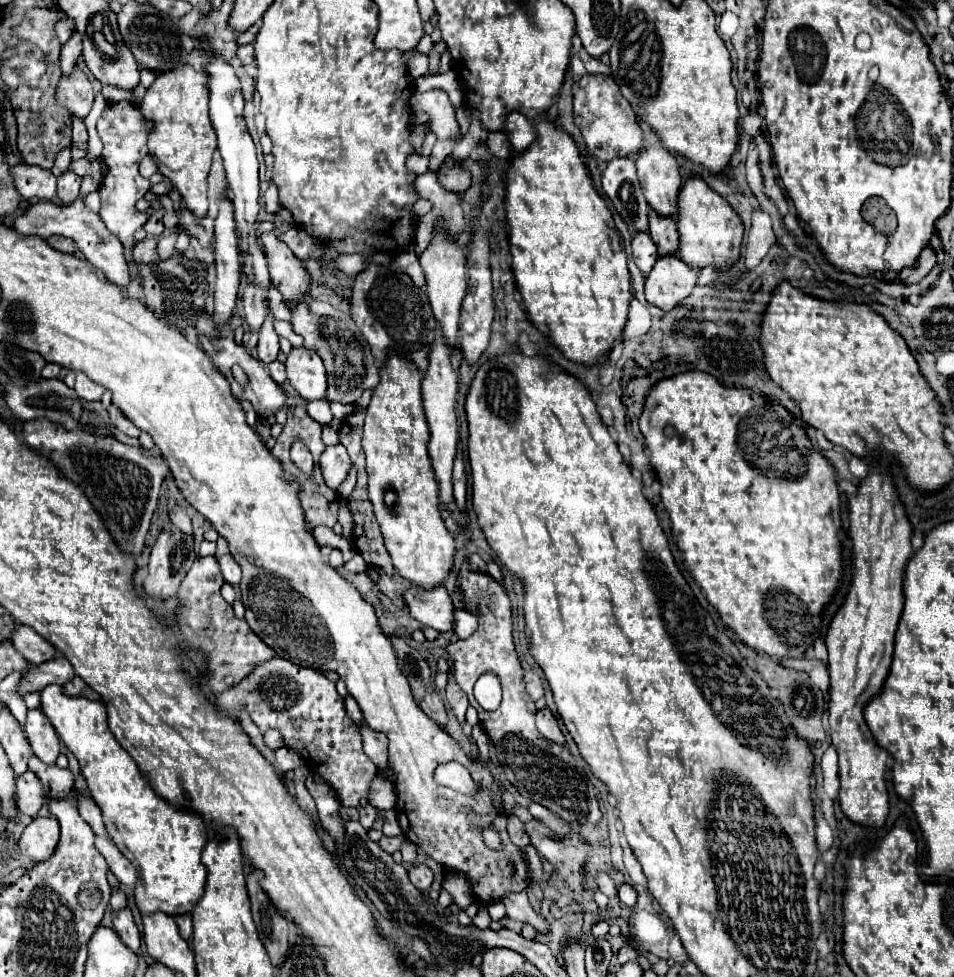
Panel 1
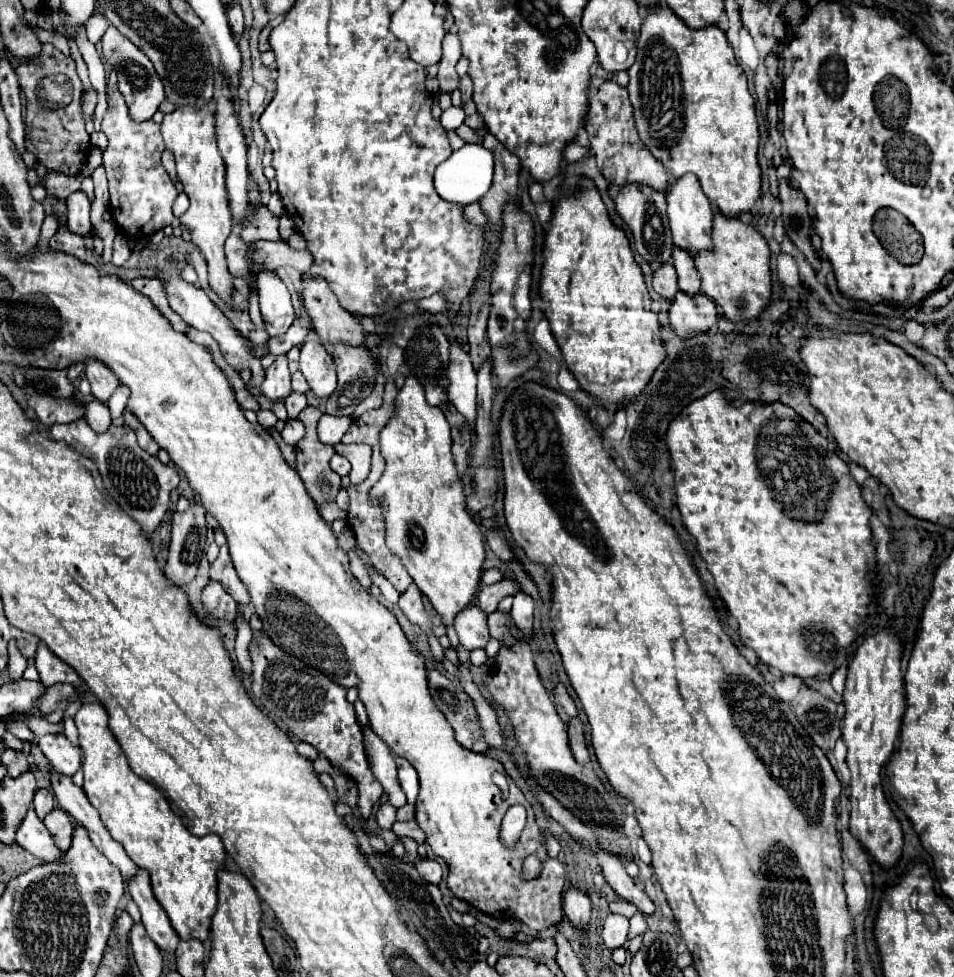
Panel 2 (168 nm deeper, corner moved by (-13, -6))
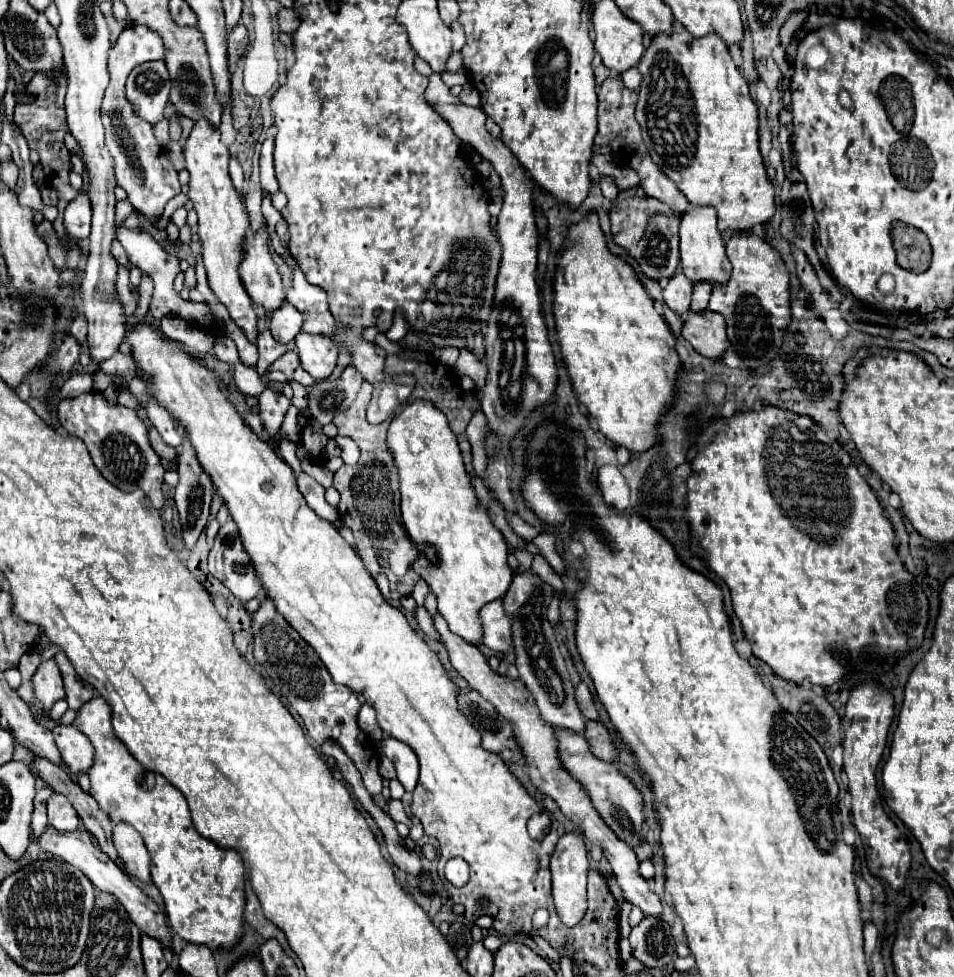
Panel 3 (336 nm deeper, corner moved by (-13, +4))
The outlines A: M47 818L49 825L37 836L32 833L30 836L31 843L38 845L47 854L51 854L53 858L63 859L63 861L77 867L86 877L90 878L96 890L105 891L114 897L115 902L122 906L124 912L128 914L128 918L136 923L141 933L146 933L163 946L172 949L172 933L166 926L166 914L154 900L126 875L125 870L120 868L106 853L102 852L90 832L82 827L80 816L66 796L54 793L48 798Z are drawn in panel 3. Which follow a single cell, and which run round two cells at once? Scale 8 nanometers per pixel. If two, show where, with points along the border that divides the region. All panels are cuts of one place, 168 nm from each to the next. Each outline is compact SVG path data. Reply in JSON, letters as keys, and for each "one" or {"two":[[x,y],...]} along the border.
{"A":{"two":[[49,825],[51,824],[61,831],[73,831],[81,827]]}}

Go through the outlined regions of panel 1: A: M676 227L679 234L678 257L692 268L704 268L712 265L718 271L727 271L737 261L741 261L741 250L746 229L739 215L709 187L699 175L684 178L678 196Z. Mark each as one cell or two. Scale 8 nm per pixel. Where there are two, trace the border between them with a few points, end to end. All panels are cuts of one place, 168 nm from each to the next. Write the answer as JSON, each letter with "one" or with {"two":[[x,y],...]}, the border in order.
{"A":"one"}

